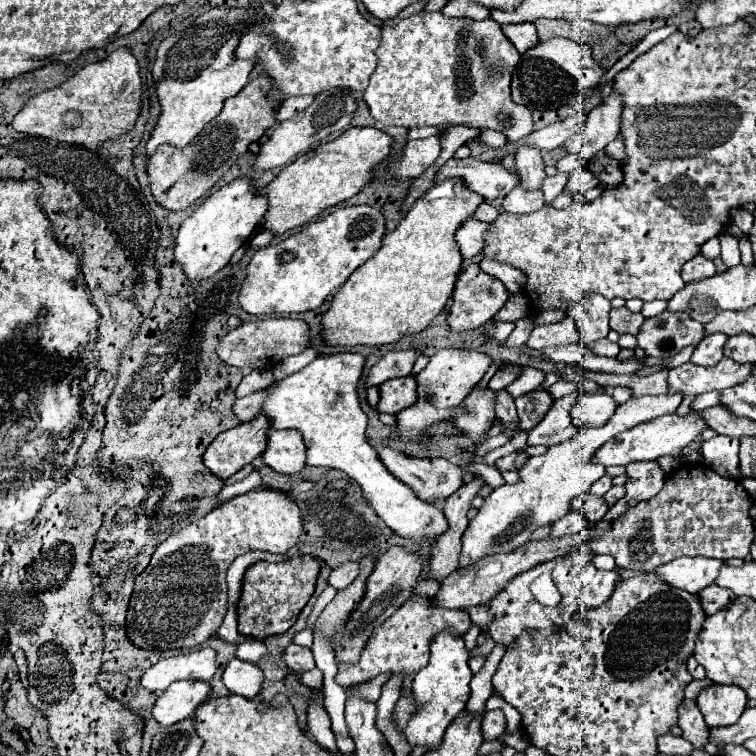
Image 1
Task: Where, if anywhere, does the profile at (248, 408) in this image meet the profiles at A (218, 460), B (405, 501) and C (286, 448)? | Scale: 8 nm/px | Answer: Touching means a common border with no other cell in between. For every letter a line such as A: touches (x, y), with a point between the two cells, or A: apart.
A: touches (251, 420)
B: touches (262, 402)
C: apart

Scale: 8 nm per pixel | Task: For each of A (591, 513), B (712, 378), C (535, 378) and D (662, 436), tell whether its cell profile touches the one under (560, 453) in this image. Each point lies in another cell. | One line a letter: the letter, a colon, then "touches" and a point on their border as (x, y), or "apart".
A: touches (577, 497)
B: touches (676, 393)
C: apart
D: touches (620, 433)

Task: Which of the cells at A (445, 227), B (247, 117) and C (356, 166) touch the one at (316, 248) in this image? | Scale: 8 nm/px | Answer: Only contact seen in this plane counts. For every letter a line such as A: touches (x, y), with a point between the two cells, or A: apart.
A: touches (362, 263)
B: apart
C: touches (329, 209)

